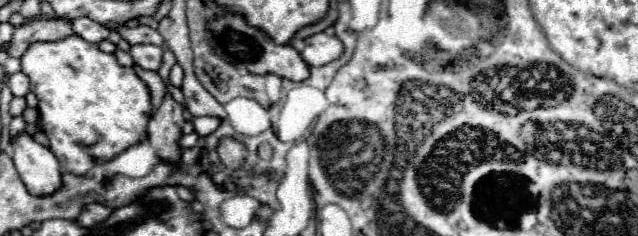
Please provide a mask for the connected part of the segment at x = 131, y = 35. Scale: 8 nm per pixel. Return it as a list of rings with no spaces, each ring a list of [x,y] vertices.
[[[106,25],[108,29],[114,29],[120,33],[122,39],[126,39],[130,45],[136,45],[136,43],[152,43],[152,45],[162,45],[164,39],[162,35],[152,29],[152,27],[146,27],[146,25],[138,25],[134,29],[130,27],[124,27],[124,25]]]

